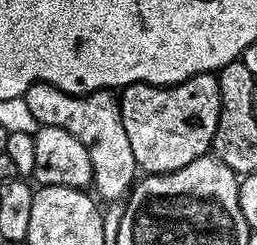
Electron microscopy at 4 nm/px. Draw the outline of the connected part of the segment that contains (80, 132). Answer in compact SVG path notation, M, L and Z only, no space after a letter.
M36 84L25 91L24 98L38 125L59 126L59 130L75 134L75 138L79 138L79 142L87 146L93 167L91 188L102 201L105 199L109 200L105 202L121 202L128 197L138 179L139 169L135 154L131 151L131 141L127 138L127 130L123 130L121 102L116 91L106 90L76 96L50 84Z

